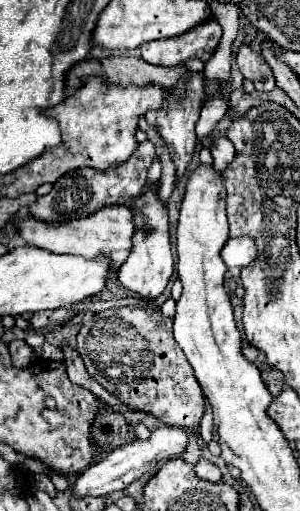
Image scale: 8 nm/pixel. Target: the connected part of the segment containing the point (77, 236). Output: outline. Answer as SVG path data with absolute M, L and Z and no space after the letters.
M113 205L103 207L93 215L69 221L69 223L47 223L37 221L33 217L25 217L19 223L19 235L27 245L35 245L41 249L47 249L51 253L67 253L67 255L81 255L85 259L95 259L99 255L109 257L111 271L119 271L119 267L129 257L129 251L133 247L131 237L137 231L133 225L133 211L127 205Z

